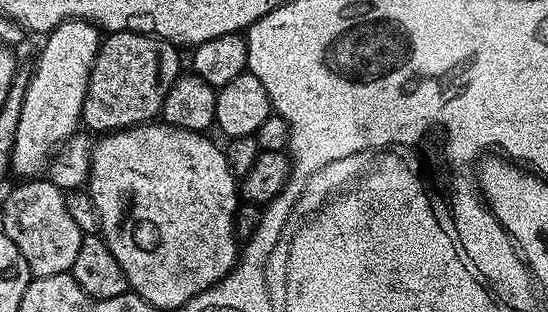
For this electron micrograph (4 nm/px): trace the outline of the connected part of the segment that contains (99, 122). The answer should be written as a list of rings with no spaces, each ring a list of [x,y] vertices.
[[[123,31],[110,33],[107,38],[99,44],[82,108],[82,125],[97,135],[153,122],[161,114],[164,99],[180,76],[179,50],[162,37]]]

